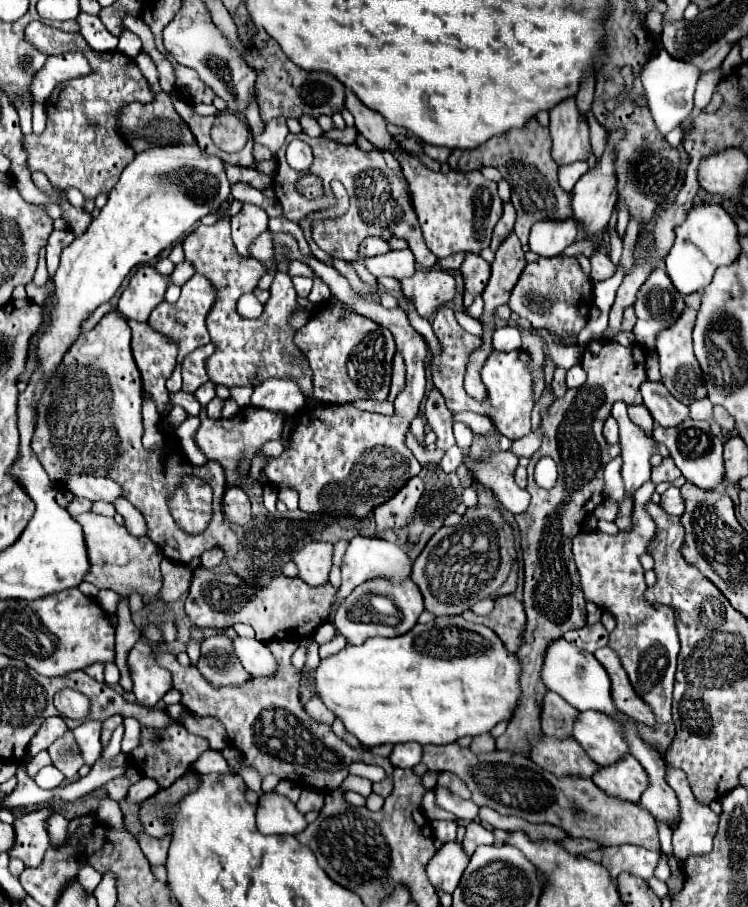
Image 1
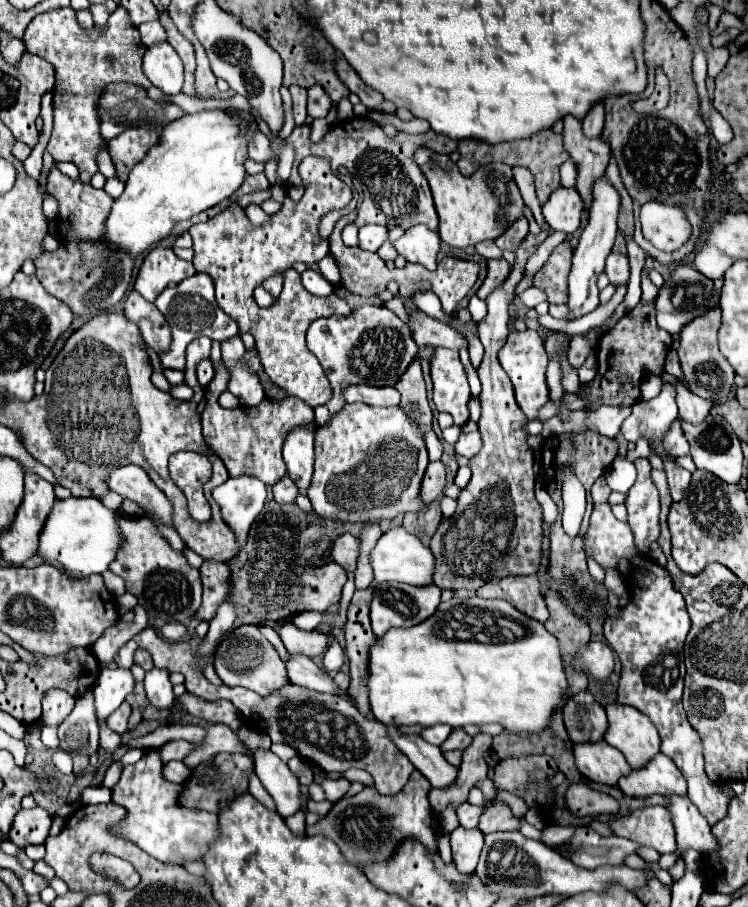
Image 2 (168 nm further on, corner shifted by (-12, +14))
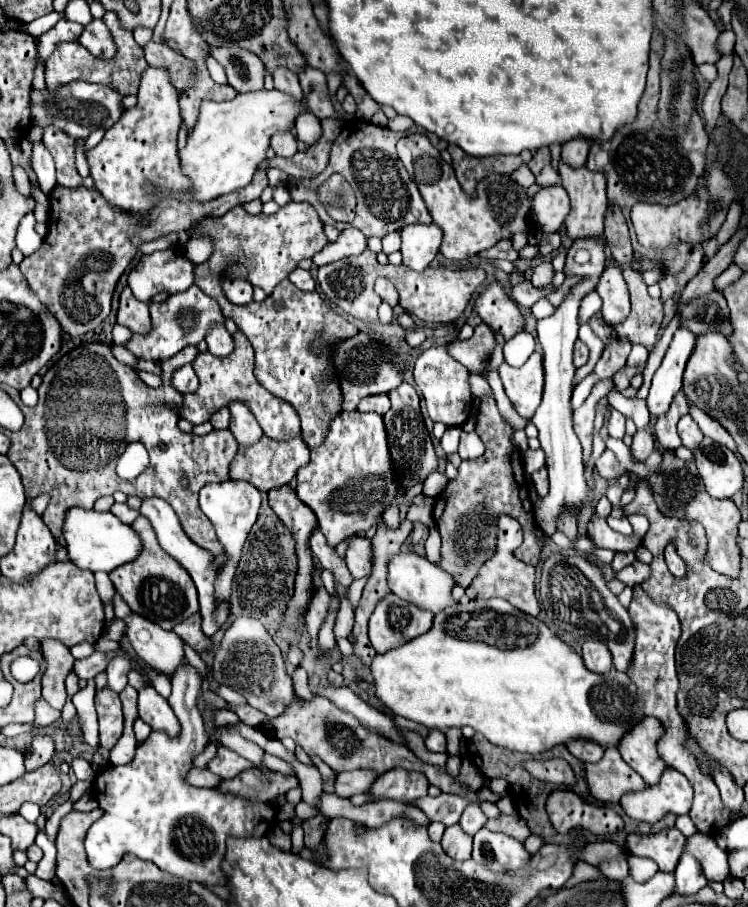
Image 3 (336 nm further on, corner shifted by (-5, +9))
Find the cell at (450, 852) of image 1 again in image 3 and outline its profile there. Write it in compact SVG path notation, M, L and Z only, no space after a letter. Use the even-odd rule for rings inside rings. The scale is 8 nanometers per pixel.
M458 823L456 825L450 825L450 827L446 827L446 831L442 835L442 849L452 859L464 861L472 853L472 837L468 833L464 833Z

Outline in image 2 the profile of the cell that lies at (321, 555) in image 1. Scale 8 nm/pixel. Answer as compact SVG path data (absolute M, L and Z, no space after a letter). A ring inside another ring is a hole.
M341 534L333 540L329 550L331 562L343 566L347 572L353 572L357 556L359 556L359 540L353 534Z

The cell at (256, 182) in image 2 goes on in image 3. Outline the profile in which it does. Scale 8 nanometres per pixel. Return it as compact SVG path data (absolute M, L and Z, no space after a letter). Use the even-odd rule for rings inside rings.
M260 169L244 189L236 189L204 205L162 201L162 205L156 205L148 217L150 225L142 227L136 217L130 217L108 205L98 189L86 189L84 185L68 189L56 185L50 193L50 217L44 243L36 253L24 257L20 269L30 289L38 295L42 305L58 319L60 327L72 337L80 337L88 331L94 331L110 315L114 287L132 257L138 253L136 247L140 243L164 237L174 231L186 231L194 221L208 217L210 213L214 217L222 217L232 207L258 199L266 187L266 169Z

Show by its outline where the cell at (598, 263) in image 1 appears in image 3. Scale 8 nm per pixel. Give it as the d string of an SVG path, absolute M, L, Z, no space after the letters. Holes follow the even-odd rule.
M610 265L604 269L596 285L596 293L602 297L602 317L610 327L622 323L628 317L630 297L620 267Z

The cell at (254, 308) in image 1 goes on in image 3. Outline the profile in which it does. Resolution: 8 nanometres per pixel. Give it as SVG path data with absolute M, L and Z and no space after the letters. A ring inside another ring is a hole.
M224 277L222 279L222 291L226 293L232 303L248 303L252 301L252 285L248 281L236 279L236 277Z

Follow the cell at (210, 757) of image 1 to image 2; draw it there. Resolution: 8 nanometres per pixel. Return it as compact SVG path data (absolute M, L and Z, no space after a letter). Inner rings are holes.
M251 772L251 776L249 776L249 792L251 792L261 804L267 804L269 808L275 810L275 804L273 804L273 800L271 800L271 796L267 796L267 792L265 792L265 788L261 786L261 782L259 782L259 778L255 776L255 772Z

